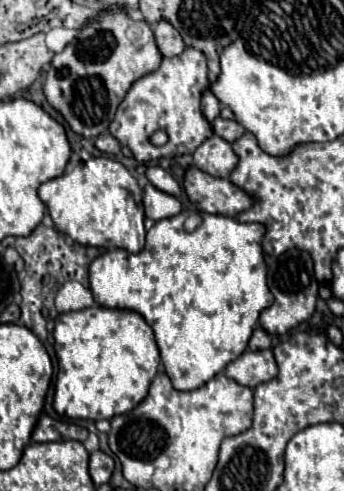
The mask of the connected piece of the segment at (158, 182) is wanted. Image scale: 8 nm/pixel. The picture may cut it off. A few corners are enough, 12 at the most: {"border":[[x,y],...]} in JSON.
{"border":[[148,167],[144,175],[154,187],[178,197],[178,181],[162,167]]}

